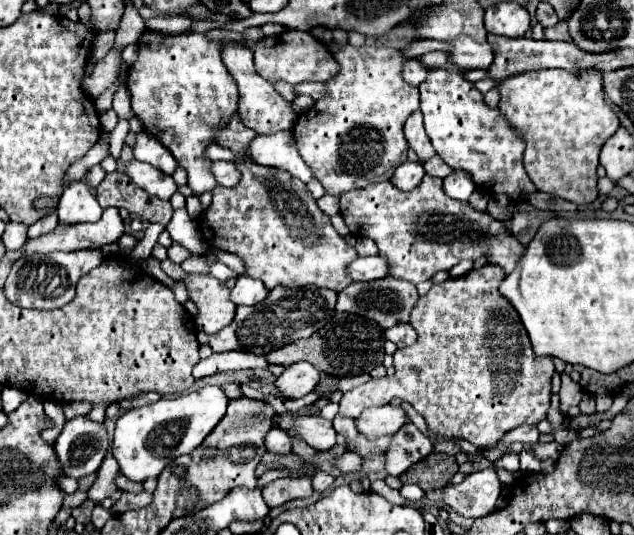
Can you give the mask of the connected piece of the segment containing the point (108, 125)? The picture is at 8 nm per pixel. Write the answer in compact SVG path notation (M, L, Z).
M110 109L102 115L102 118L100 118L101 128L104 131L111 132L116 127L118 121L119 119L116 113L114 110Z

